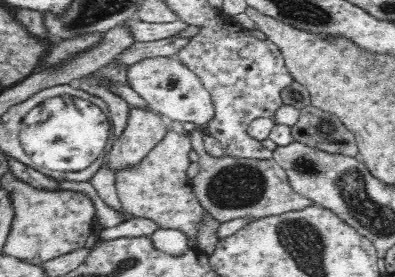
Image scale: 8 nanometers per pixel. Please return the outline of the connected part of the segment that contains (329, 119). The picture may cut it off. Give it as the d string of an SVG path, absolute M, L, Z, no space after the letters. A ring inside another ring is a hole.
M312 104L299 110L298 121L291 127L293 141L333 155L360 158L355 134L334 113Z

